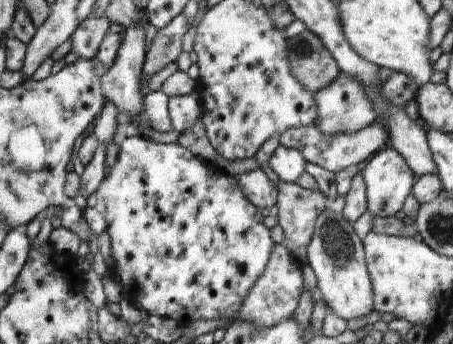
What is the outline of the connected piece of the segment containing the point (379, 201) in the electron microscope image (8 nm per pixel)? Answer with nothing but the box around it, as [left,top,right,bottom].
[362,148,417,217]

